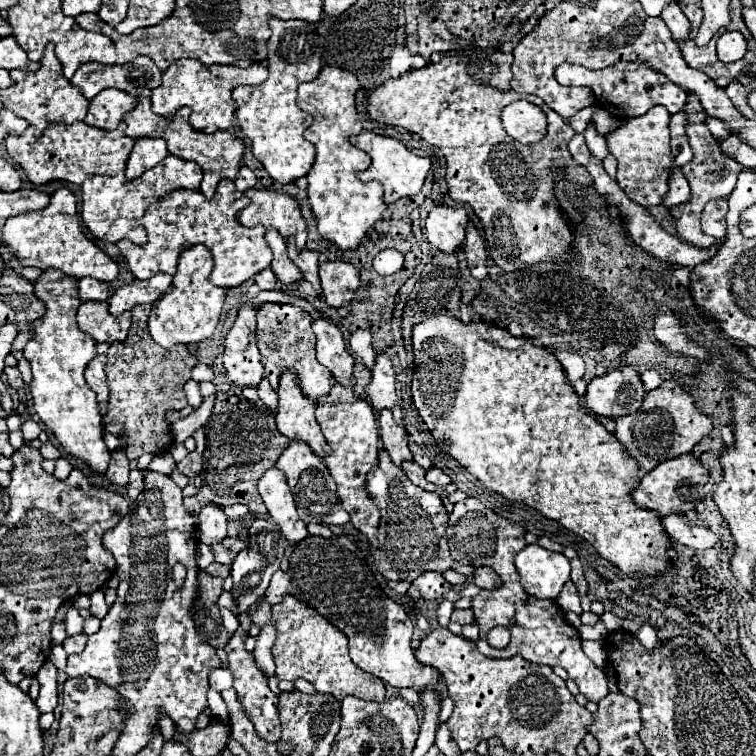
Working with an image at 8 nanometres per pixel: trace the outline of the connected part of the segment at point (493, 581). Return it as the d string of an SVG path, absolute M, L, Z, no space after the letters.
M478 567L474 571L474 583L482 589L502 587L502 579L498 579L498 573L494 573L492 567Z

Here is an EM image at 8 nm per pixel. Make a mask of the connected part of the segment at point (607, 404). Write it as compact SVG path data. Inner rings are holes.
M618 367L610 373L604 373L602 377L594 377L588 383L586 389L586 409L592 415L604 415L604 417L620 417L632 411L638 411L644 397L644 385L640 381L640 373L632 367Z

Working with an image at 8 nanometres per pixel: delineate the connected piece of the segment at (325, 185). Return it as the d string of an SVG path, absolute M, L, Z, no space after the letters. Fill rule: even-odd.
M324 67L318 79L300 83L296 103L302 111L308 111L314 121L304 131L304 137L314 143L316 159L308 171L308 203L318 223L318 233L340 249L356 249L366 237L368 229L382 217L388 207L382 199L380 185L368 185L358 179L358 173L370 167L370 155L356 149L348 137L362 131L358 121L354 95L358 91L358 79L340 67Z

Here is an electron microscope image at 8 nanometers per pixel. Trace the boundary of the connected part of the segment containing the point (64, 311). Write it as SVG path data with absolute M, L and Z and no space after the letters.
M42 271L42 275L34 281L34 295L44 303L46 313L44 317L36 319L30 327L30 341L24 347L24 357L30 363L32 369L32 383L30 383L30 393L34 399L34 411L38 413L38 417L46 423L46 427L56 435L56 439L60 441L60 445L64 447L66 453L84 459L86 463L90 463L90 467L98 473L104 473L110 461L110 451L102 439L102 417L98 413L98 403L96 403L96 395L94 391L88 387L86 379L84 379L84 369L90 363L90 359L96 357L96 341L90 339L90 335L84 335L84 331L78 327L76 323L76 309L80 307L80 299L78 299L78 287L76 287L76 279L70 275L62 275L62 271Z

